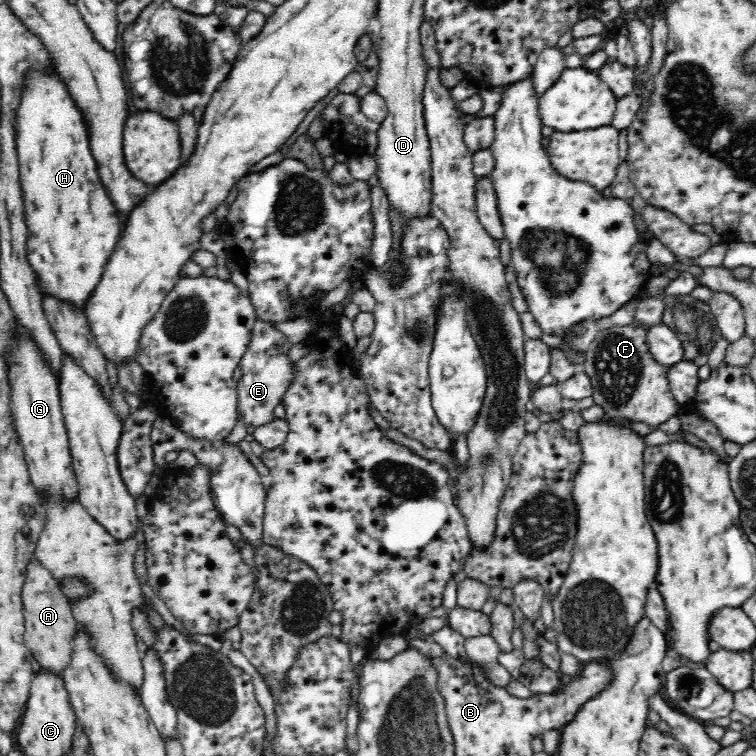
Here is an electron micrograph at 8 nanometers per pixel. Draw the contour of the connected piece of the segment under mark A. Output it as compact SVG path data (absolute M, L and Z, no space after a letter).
M35 557L26 564L21 599L25 618L24 642L32 651L36 665L44 669L54 669L62 674L71 653L70 642L77 622L68 600L60 592L56 577Z

